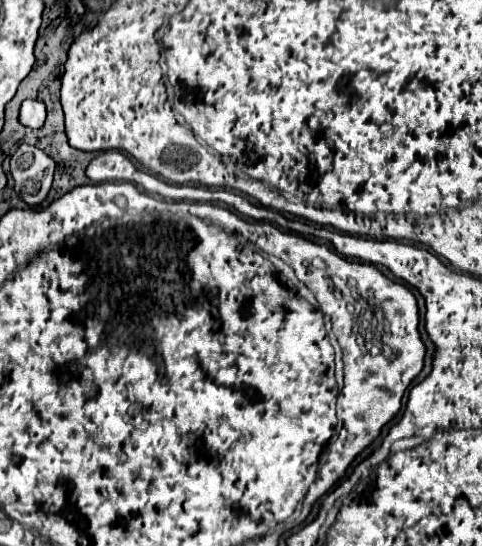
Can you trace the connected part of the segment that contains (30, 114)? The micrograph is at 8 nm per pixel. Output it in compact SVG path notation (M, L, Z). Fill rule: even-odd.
M27 99L21 105L19 113L19 123L27 129L41 129L45 123L45 105L41 101Z

